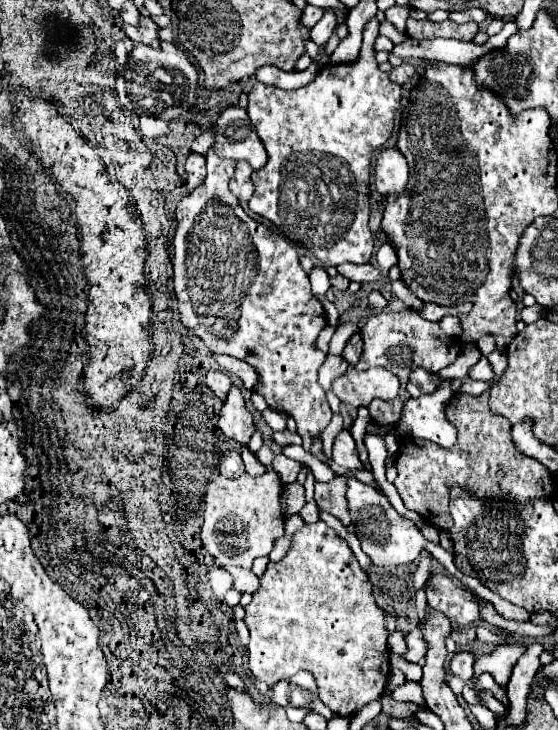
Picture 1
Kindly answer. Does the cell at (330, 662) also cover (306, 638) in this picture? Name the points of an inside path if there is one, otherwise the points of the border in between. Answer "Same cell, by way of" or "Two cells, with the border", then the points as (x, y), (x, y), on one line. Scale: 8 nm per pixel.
Same cell, by way of (312, 654)

